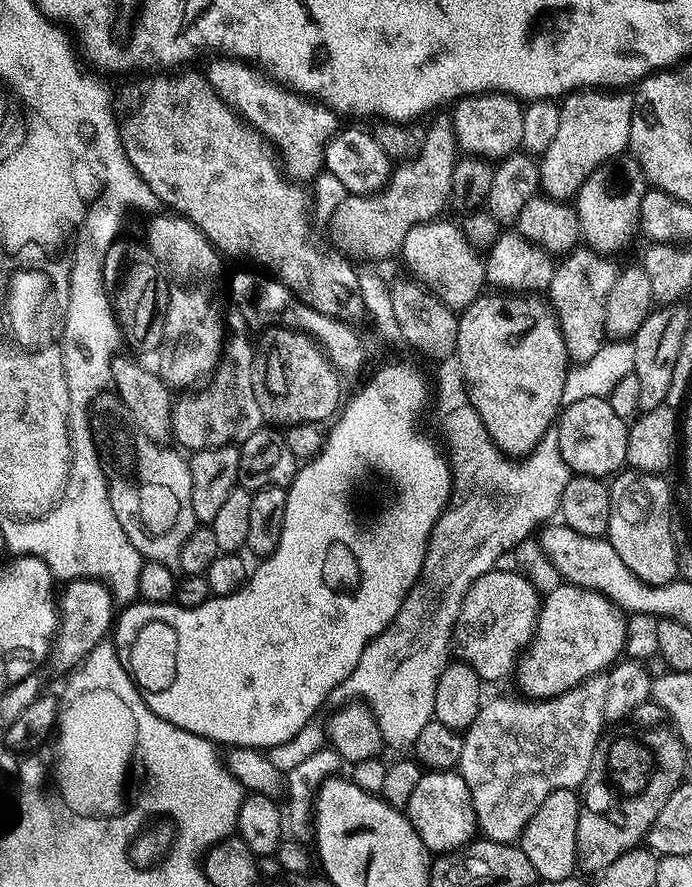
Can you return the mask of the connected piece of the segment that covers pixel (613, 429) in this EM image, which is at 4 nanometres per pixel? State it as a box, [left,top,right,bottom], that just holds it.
[558,396,629,478]

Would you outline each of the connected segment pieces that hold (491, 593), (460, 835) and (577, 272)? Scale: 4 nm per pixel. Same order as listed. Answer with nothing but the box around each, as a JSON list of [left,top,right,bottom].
[[454,570,542,682],[406,770,478,854],[546,246,618,361]]

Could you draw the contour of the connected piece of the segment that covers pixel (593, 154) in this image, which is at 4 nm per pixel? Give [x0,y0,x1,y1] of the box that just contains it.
[539,90,634,202]

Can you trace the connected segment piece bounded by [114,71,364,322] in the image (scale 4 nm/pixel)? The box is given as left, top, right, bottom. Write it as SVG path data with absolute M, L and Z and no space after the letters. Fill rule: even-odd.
M199 71L180 72L177 76L152 76L156 74L144 74L141 80L132 80L120 93L114 96L114 113L116 128L120 133L120 145L124 149L125 158L130 166L140 176L156 196L165 209L171 210L177 216L182 216L190 223L196 224L202 234L212 243L218 253L228 256L245 256L256 264L261 264L265 273L271 274L279 280L306 306L318 310L318 314L330 314L330 318L339 320L355 321L355 316L361 317L364 311L362 302L362 290L360 289L360 272L340 252L327 252L322 245L316 241L312 233L313 217L310 215L310 196L304 193L305 185L289 178L282 167L282 161L269 140L261 134L257 128L252 127L247 120L238 115L232 105L227 104L220 95L210 86L210 82Z

